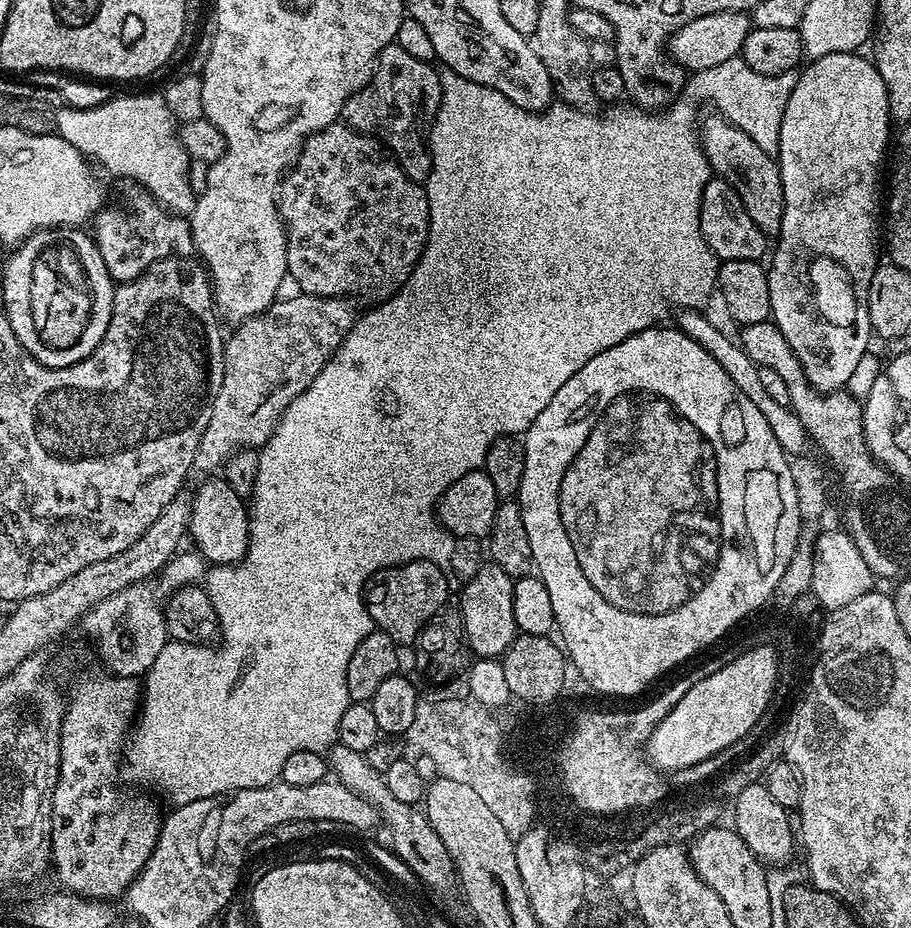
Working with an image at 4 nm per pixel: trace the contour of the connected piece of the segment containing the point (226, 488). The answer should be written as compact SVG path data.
M208 478L205 484L200 484L196 488L196 493L190 496L190 515L188 518L188 532L195 549L204 557L209 565L217 564L239 564L243 560L248 549L248 510L249 505L223 478Z

